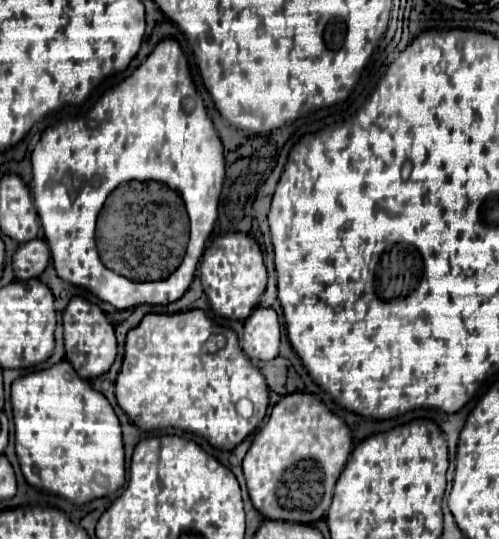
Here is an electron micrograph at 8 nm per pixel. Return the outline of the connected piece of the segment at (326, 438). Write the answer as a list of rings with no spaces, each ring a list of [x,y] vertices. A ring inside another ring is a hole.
[[[309,393],[285,395],[271,411],[269,421],[255,433],[253,443],[243,459],[243,475],[247,481],[249,497],[255,509],[275,521],[291,523],[315,523],[319,521],[331,505],[335,483],[351,453],[351,431],[347,423],[333,415],[323,401]]]

